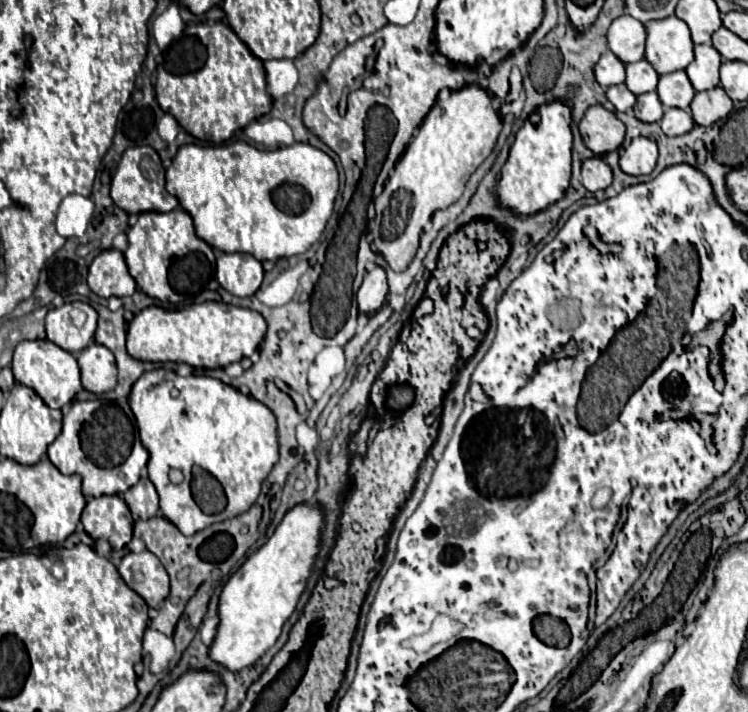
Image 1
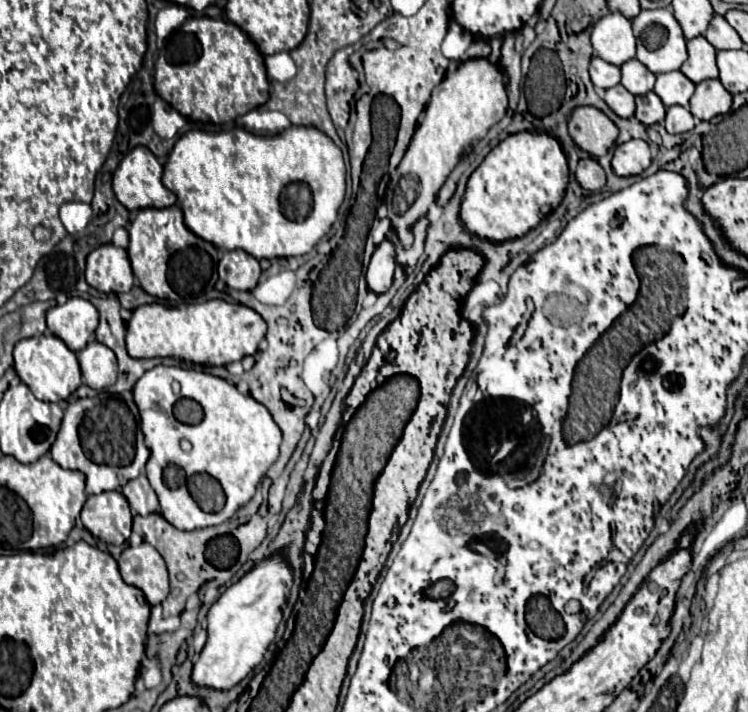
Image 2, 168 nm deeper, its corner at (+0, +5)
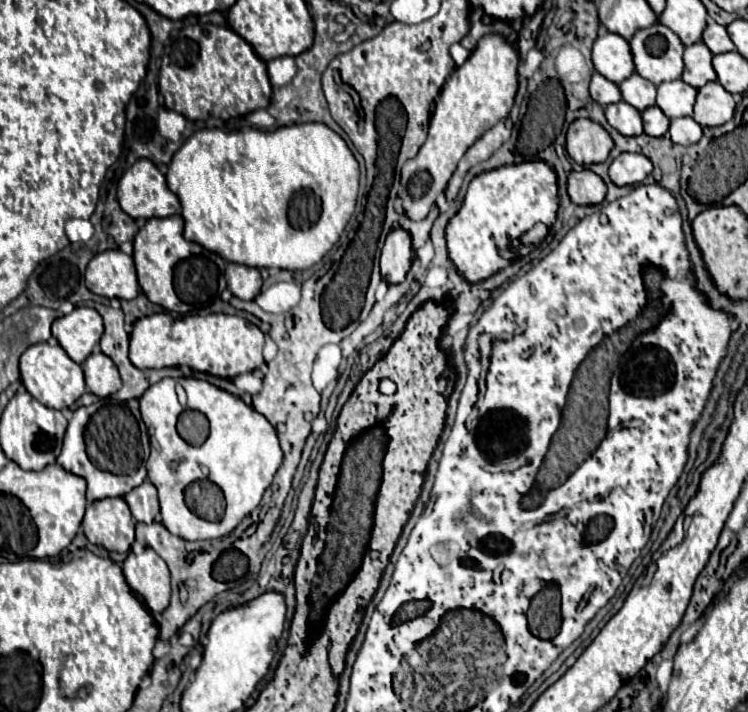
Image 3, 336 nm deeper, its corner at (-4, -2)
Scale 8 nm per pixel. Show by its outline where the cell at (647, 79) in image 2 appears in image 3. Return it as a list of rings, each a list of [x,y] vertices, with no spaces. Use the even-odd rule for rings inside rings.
[[[633,73],[623,83],[619,83],[619,91],[621,91],[623,101],[635,107],[637,111],[645,111],[655,105],[655,85],[639,77],[639,73]]]

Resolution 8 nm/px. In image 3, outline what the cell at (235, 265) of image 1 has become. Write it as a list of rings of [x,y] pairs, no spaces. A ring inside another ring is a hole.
[[[229,263],[224,273],[227,281],[227,288],[239,299],[243,301],[251,301],[259,295],[263,279],[259,275],[257,269],[247,267],[247,265],[237,265],[237,263]]]

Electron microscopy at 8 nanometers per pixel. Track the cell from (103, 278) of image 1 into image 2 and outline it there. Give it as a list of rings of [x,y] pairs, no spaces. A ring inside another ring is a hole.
[[[103,244],[87,256],[87,284],[99,292],[129,292],[133,288],[133,270],[125,248]]]

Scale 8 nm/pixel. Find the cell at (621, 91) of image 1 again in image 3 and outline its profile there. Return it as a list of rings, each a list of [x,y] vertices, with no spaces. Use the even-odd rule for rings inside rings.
[[[619,101],[615,105],[607,105],[605,117],[607,117],[607,123],[611,127],[615,127],[621,135],[635,137],[635,135],[643,133],[641,113],[635,113],[635,109],[631,109],[631,105],[627,105],[625,101]]]

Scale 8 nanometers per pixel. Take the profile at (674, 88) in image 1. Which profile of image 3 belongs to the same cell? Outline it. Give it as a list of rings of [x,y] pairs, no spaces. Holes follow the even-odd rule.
[[[681,79],[669,81],[669,83],[661,83],[657,87],[657,107],[669,119],[691,115],[693,113],[693,105],[695,105],[695,97],[697,97],[697,89],[687,85]]]

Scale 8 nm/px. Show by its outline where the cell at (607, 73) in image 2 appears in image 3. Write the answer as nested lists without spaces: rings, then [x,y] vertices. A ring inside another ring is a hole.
[[[593,73],[591,77],[591,85],[589,85],[589,93],[591,93],[591,99],[595,103],[599,103],[601,107],[607,107],[611,103],[619,103],[621,101],[621,93],[619,93],[619,87],[611,81],[607,81],[603,75],[599,73]]]

